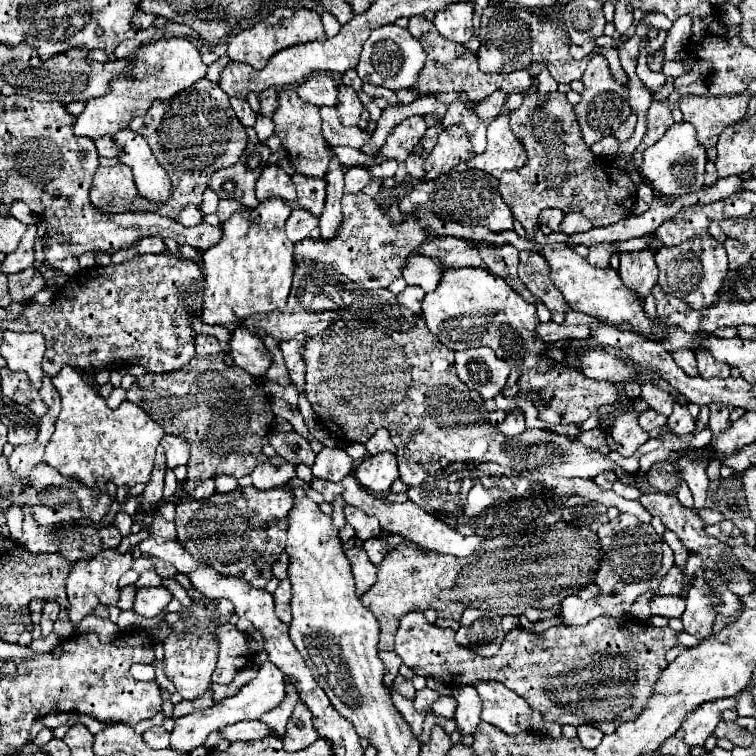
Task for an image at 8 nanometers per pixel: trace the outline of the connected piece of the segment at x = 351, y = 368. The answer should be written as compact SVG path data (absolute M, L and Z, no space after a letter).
M417 316L409 332L389 332L379 324L359 322L359 320L337 320L337 324L319 332L317 336L307 338L301 346L301 358L305 360L305 394L313 406L313 412L319 416L323 426L331 430L333 438L347 442L365 442L379 428L387 428L391 440L397 448L401 480L407 486L419 486L427 476L443 470L453 462L497 462L515 470L533 470L547 476L565 476L565 478L595 478L601 472L615 472L617 478L625 484L635 484L633 474L609 462L603 454L585 448L579 440L571 442L569 436L561 436L549 430L525 430L515 438L501 436L497 428L489 422L489 410L485 400L477 392L469 390L461 380L457 380L453 368L453 350L445 348L427 328L425 318Z

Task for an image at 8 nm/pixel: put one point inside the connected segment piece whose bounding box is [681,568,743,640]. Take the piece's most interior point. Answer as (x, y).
(709, 597)

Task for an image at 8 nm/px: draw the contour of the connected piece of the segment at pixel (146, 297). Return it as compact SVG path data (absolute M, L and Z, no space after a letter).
M145 254L135 256L133 260L121 262L117 266L93 266L87 270L79 270L69 276L65 286L61 286L55 294L51 306L31 304L13 324L3 324L1 330L17 330L17 332L41 332L45 338L45 352L41 367L49 376L55 376L65 365L75 368L97 368L97 370L113 370L127 364L141 364L147 372L171 372L175 368L185 366L193 354L193 318L203 310L203 286L205 278L201 274L201 266L177 258L173 254Z

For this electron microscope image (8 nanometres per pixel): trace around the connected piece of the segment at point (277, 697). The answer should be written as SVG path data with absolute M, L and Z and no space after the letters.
M267 660L259 666L259 674L255 680L251 680L249 684L245 684L235 696L231 698L223 698L219 702L215 702L211 708L203 708L203 710L195 710L193 714L181 716L175 722L175 728L171 732L171 748L183 754L189 754L193 748L205 744L209 732L219 731L235 724L239 720L259 720L261 714L273 710L275 706L281 704L281 700L285 698L285 680L283 680L283 672L279 668L273 668L273 664Z

